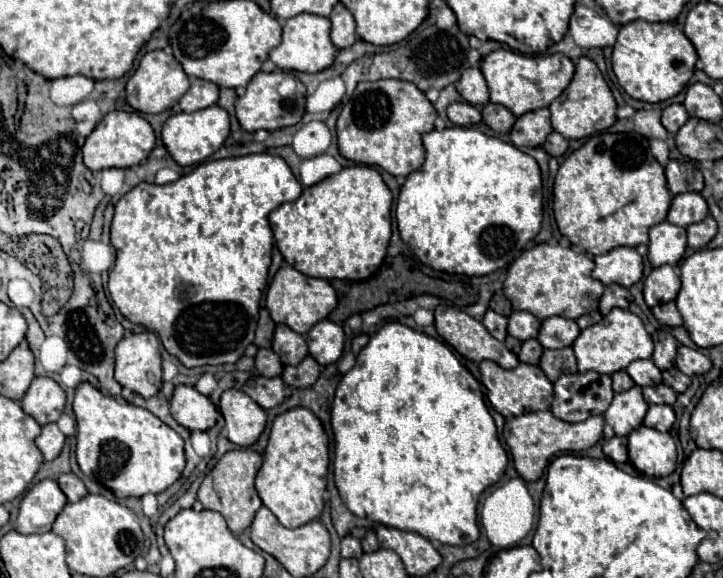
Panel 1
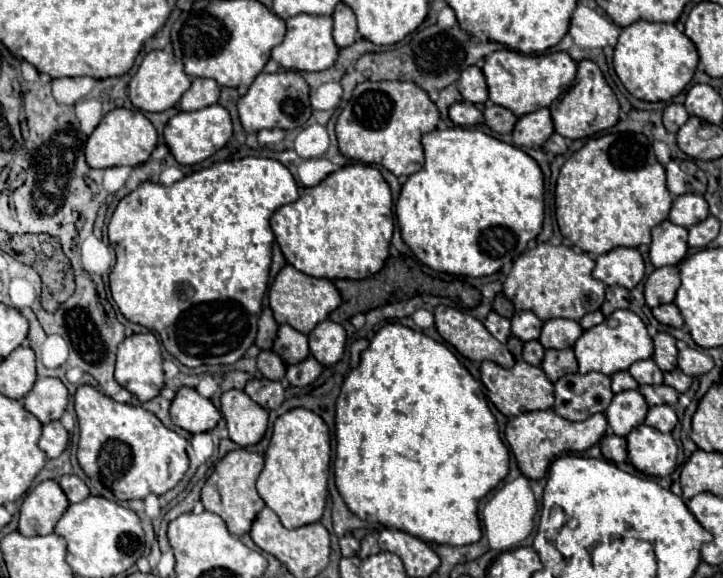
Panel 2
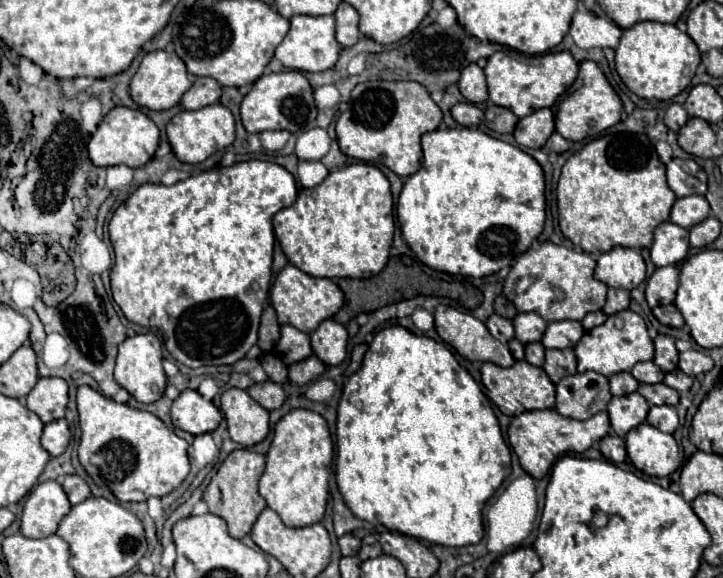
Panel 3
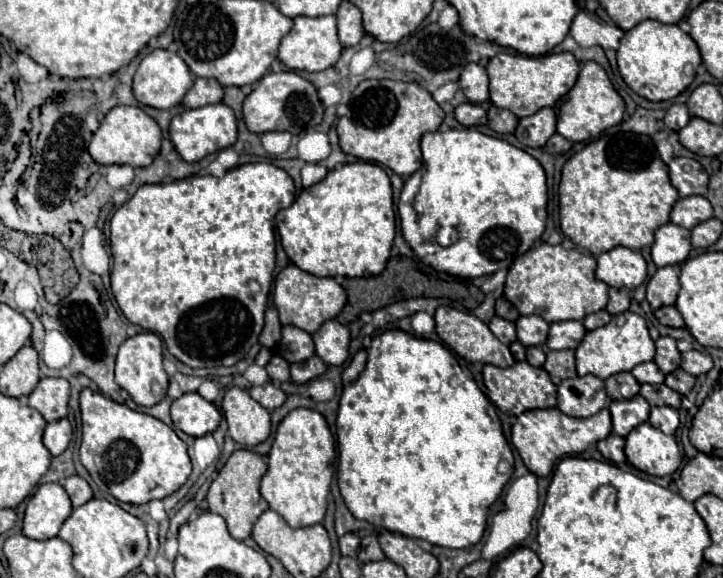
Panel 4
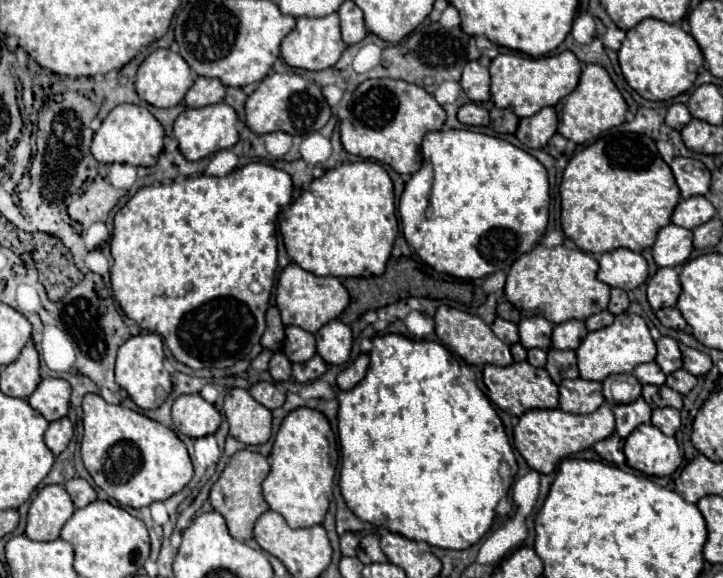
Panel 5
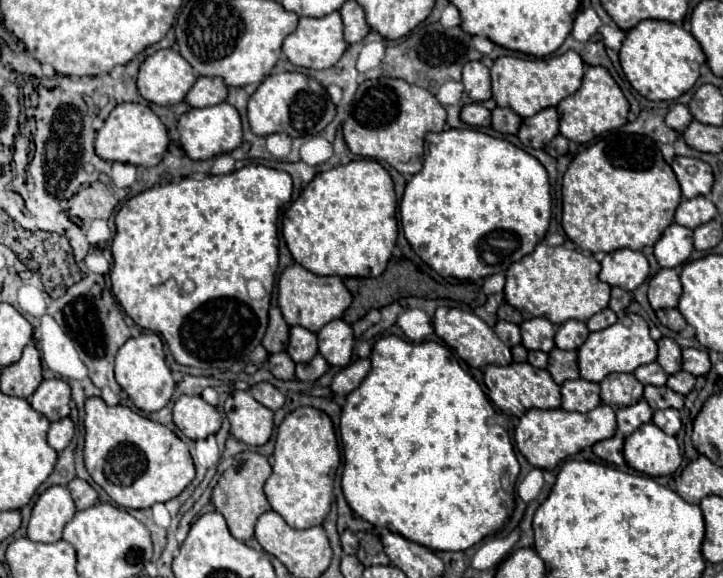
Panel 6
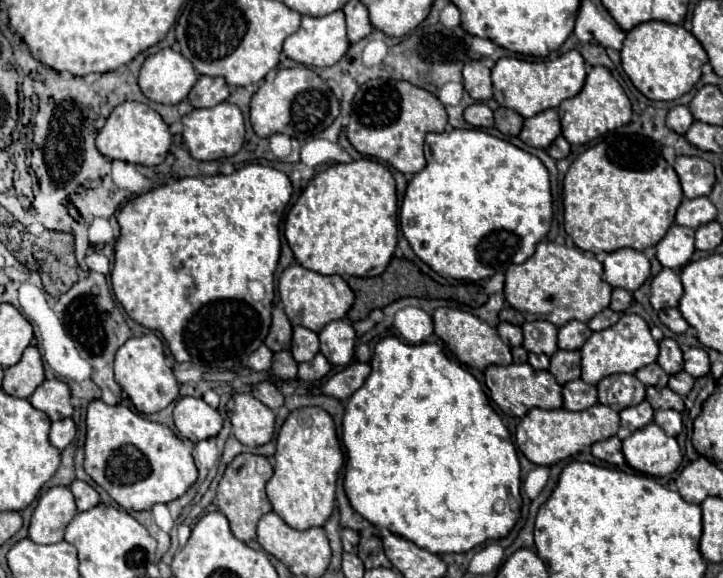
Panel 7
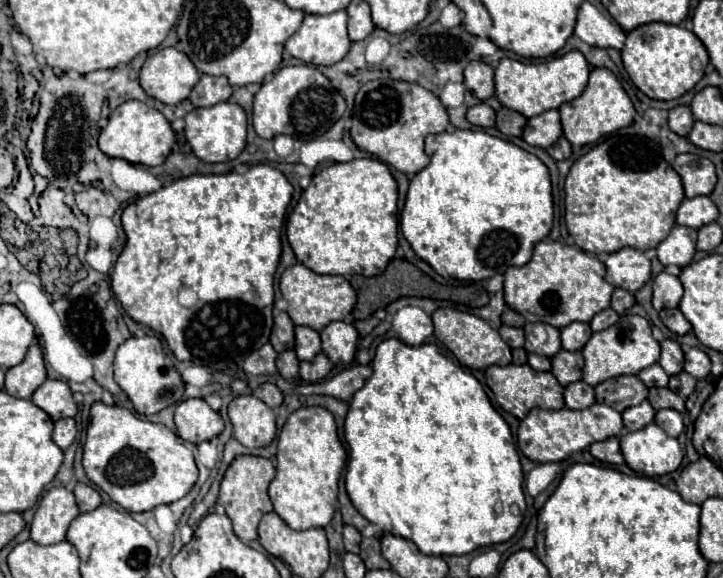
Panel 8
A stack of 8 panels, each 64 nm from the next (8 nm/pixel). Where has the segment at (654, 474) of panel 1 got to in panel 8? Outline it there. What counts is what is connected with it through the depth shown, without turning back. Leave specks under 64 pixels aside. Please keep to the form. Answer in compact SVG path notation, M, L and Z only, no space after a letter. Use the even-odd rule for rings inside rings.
M654 422L622 436L620 448L626 464L634 472L650 478L674 472L684 458L678 440L668 436Z

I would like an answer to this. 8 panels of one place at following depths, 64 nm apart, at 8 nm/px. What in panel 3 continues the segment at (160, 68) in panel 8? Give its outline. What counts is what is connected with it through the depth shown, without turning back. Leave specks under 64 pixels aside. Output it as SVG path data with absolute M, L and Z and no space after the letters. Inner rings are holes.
M154 50L148 52L138 68L138 72L134 74L132 82L130 82L130 96L132 100L140 106L140 108L148 108L148 110L168 110L172 106L176 106L182 98L182 94L192 86L192 80L188 78L186 66L184 62L174 54L174 52L166 52L166 50Z

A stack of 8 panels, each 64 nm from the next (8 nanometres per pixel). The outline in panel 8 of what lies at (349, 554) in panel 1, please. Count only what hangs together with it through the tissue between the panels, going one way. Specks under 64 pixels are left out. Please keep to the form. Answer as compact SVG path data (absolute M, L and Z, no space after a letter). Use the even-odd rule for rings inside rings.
M344 526L344 548L346 548L346 552L358 554L360 540L362 540L362 536L354 526Z

